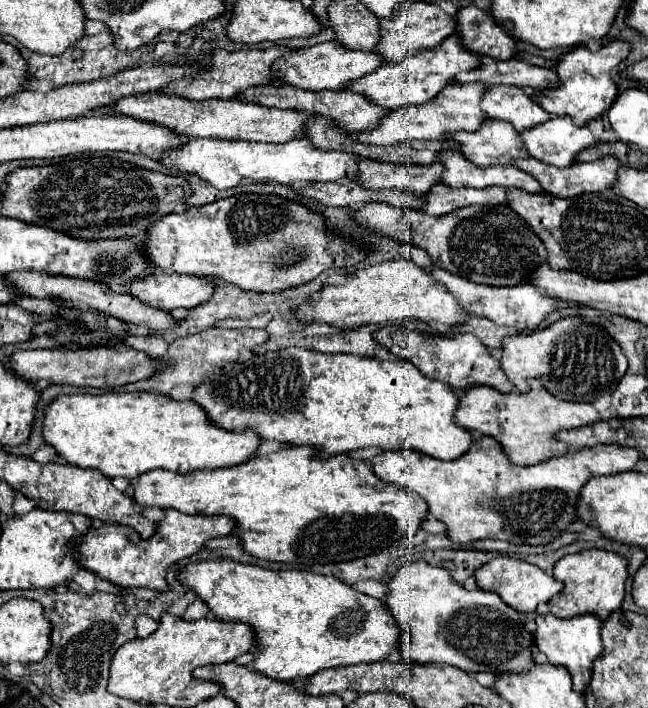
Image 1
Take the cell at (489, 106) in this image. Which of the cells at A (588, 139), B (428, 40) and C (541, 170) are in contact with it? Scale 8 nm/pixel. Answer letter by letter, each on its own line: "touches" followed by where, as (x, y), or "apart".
A: touches (537, 125)
B: apart
C: apart

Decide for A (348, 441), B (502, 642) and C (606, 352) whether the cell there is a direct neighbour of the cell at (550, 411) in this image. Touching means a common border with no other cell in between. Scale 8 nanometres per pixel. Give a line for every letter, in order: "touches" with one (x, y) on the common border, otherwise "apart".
A: touches (458, 422)
B: apart
C: touches (560, 397)

